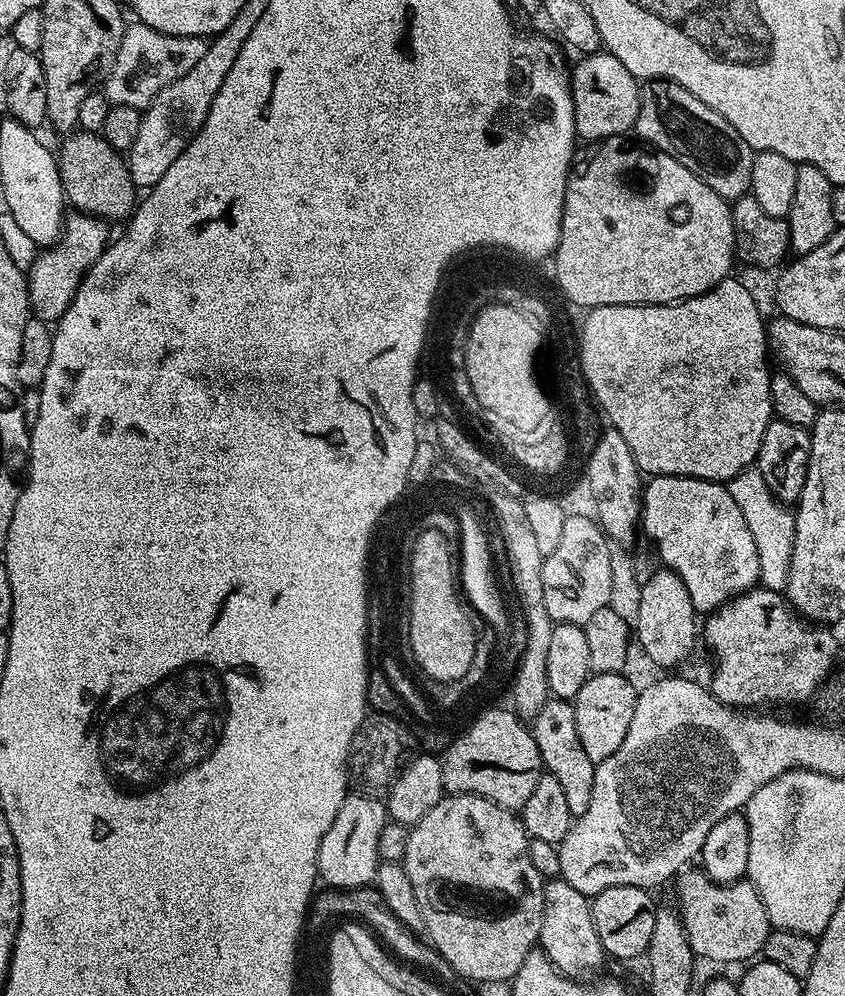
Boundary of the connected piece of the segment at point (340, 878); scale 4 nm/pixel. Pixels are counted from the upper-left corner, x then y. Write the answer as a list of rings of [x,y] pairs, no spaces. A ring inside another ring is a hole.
[[[345,795],[334,822],[330,822],[330,830],[326,830],[326,834],[322,838],[316,859],[319,879],[323,883],[325,880],[325,885],[333,888],[362,888],[371,885],[375,881],[377,867],[381,863],[378,854],[378,834],[382,834],[386,823],[385,801],[383,799],[375,800],[372,796],[352,795]]]

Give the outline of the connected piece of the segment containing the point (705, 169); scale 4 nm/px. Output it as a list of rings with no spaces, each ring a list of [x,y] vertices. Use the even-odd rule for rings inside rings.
[[[652,78],[641,87],[634,132],[645,140],[645,145],[682,162],[690,174],[702,178],[702,182],[706,182],[706,186],[722,199],[735,202],[741,196],[749,195],[754,149],[738,130],[734,130],[734,126],[730,126],[730,122],[726,122],[726,118],[722,118],[722,114],[718,114],[718,110],[710,110],[702,98],[694,98],[694,94],[681,84]]]

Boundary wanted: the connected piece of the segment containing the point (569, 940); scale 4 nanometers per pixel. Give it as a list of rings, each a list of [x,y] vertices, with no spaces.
[[[552,878],[545,883],[542,930],[538,944],[557,970],[569,978],[584,978],[580,976],[602,967],[606,961],[604,947],[594,926],[589,897],[561,878]]]

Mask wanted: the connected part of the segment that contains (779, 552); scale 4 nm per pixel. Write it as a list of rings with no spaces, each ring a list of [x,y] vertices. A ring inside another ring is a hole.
[[[755,466],[739,472],[733,480],[727,481],[726,487],[734,502],[738,502],[738,510],[742,510],[742,518],[746,518],[750,534],[754,534],[754,546],[758,546],[759,583],[770,590],[783,593],[788,582],[788,567],[794,548],[795,511],[773,496],[766,486],[764,475]]]

